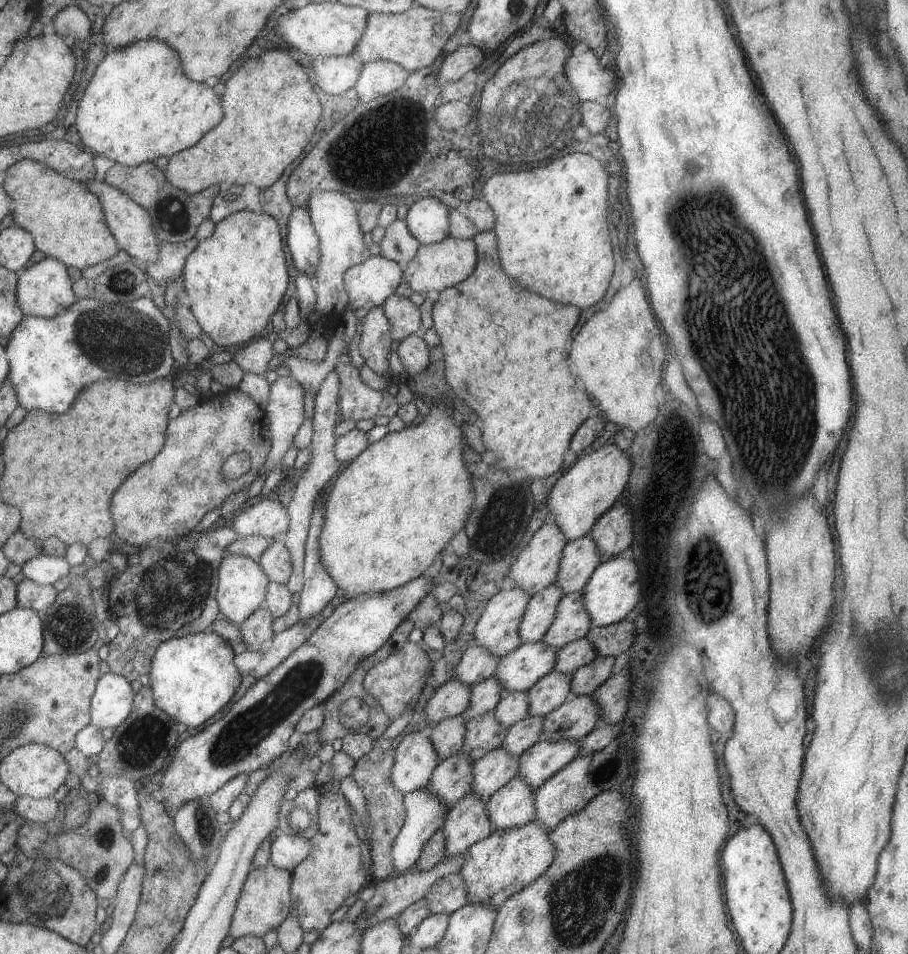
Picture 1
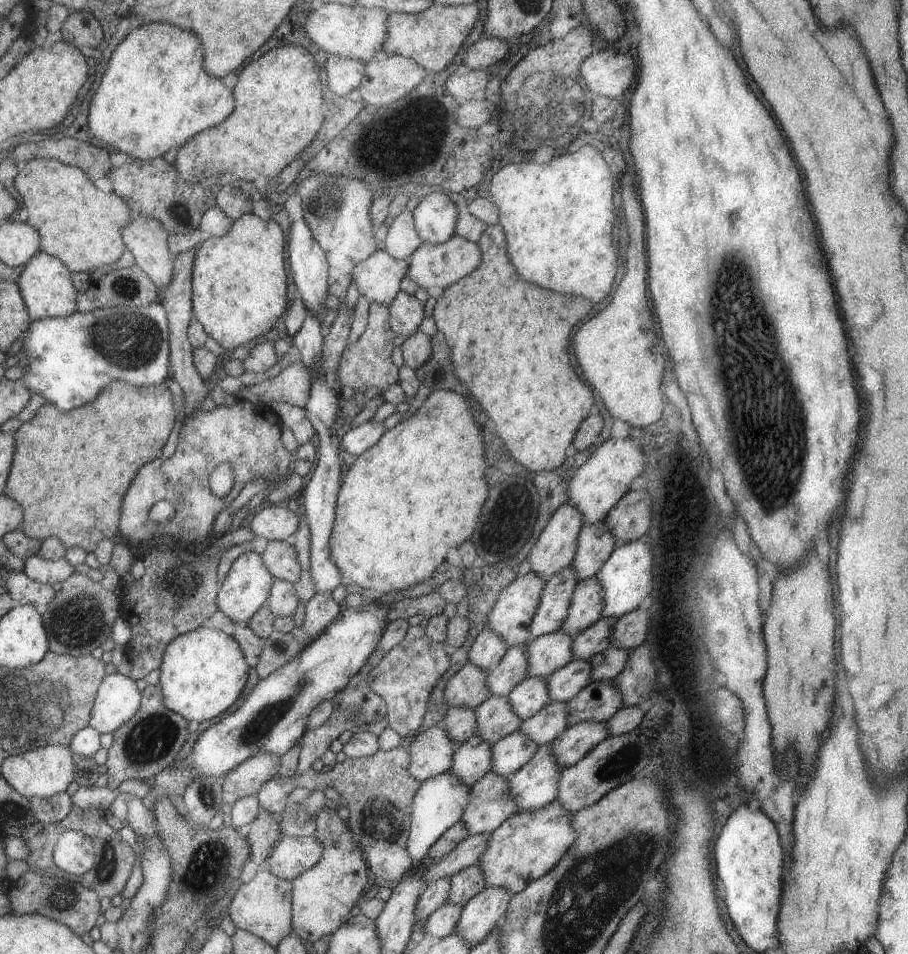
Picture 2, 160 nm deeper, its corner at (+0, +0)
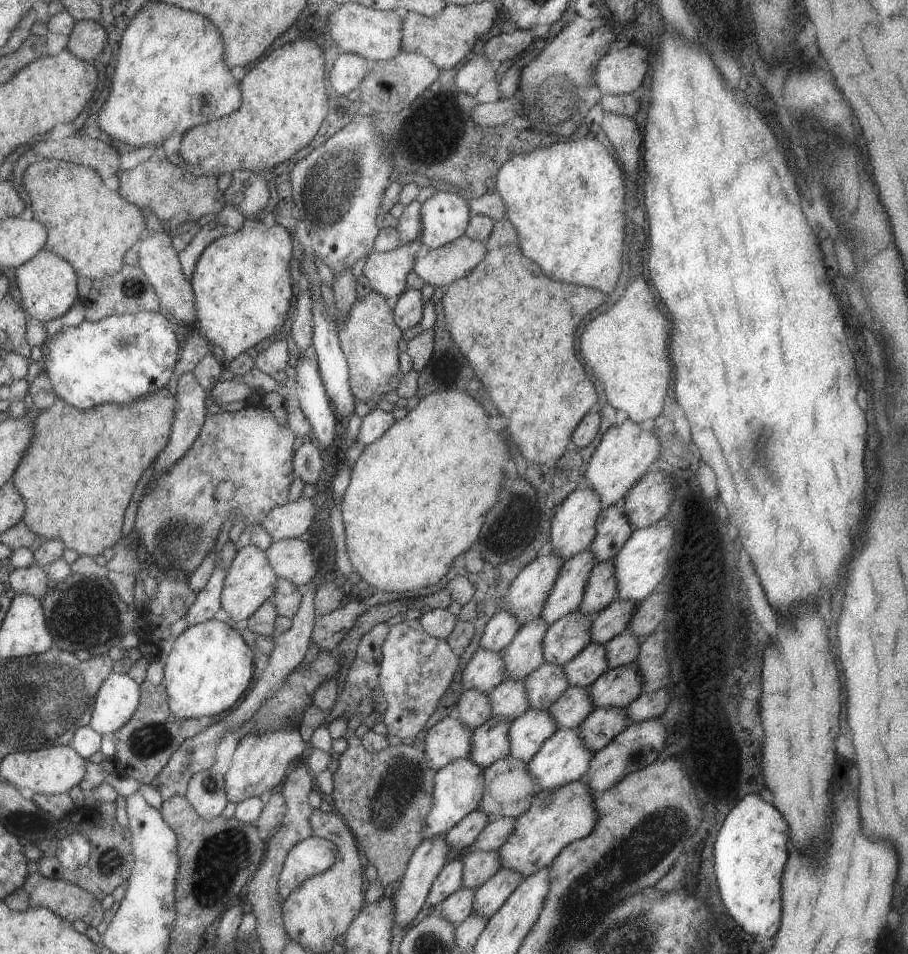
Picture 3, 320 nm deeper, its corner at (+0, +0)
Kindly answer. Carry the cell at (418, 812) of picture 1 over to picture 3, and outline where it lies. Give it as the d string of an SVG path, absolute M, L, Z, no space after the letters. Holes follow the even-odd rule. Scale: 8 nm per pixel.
M468 758L451 762L433 774L433 790L431 790L431 808L423 818L421 840L433 838L435 834L449 831L467 814L477 809L477 804L483 795L483 770L477 768Z

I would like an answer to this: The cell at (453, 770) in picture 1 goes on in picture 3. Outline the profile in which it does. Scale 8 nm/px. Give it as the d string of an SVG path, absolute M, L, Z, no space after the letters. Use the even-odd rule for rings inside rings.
M492 715L484 724L472 730L468 759L477 764L477 768L485 770L493 762L509 755L508 726L505 718Z

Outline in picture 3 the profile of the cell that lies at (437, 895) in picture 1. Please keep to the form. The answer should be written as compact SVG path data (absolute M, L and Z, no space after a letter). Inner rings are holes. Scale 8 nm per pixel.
M497 851L469 852L462 859L461 888L475 890L499 871Z

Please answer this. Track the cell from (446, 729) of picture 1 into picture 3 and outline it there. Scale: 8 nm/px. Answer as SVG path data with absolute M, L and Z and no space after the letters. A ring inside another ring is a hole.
M479 690L463 691L457 700L454 715L467 726L467 730L475 730L492 716L487 695Z

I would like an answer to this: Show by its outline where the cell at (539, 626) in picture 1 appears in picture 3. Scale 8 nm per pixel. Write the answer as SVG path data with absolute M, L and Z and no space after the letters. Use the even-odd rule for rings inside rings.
M589 549L562 562L555 583L539 614L541 622L545 622L549 626L565 614L578 611L587 583L587 574L596 564Z

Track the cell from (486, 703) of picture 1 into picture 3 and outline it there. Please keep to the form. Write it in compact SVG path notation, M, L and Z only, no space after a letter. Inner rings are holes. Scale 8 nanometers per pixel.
M539 617L520 626L501 656L505 678L521 680L543 663L541 640L547 628Z

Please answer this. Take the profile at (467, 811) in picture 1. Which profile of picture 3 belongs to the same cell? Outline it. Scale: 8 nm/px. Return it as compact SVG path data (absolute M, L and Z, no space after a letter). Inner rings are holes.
M517 758L499 759L483 770L483 795L477 810L489 821L496 818L516 818L524 814L531 806L531 798L537 793L535 779L527 772L527 765Z

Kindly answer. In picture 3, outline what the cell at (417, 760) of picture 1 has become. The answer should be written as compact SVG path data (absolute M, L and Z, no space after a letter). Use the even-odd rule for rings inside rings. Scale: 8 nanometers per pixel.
M455 715L443 718L429 728L423 741L427 766L437 771L451 762L468 758L471 732Z

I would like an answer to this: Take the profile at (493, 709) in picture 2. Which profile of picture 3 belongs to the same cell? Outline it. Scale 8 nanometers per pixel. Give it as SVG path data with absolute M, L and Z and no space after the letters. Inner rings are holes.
M505 678L498 686L489 690L487 700L491 706L491 714L495 718L505 718L508 723L529 709L523 679Z

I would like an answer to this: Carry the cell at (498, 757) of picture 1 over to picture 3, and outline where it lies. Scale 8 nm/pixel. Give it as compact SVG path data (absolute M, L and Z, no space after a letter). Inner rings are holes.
M529 708L525 714L509 723L509 756L527 765L533 754L541 748L541 744L556 731L549 712Z

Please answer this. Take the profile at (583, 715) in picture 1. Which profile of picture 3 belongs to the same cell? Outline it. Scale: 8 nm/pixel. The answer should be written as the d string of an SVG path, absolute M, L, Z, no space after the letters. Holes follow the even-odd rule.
M635 663L603 672L589 687L589 698L596 708L625 709L641 693L641 676Z

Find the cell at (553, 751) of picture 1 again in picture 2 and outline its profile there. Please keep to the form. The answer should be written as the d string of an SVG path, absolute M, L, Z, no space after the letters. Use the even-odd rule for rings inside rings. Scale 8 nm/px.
M579 722L568 726L557 738L549 742L551 756L555 758L559 770L577 763L599 742L608 736L605 722Z

